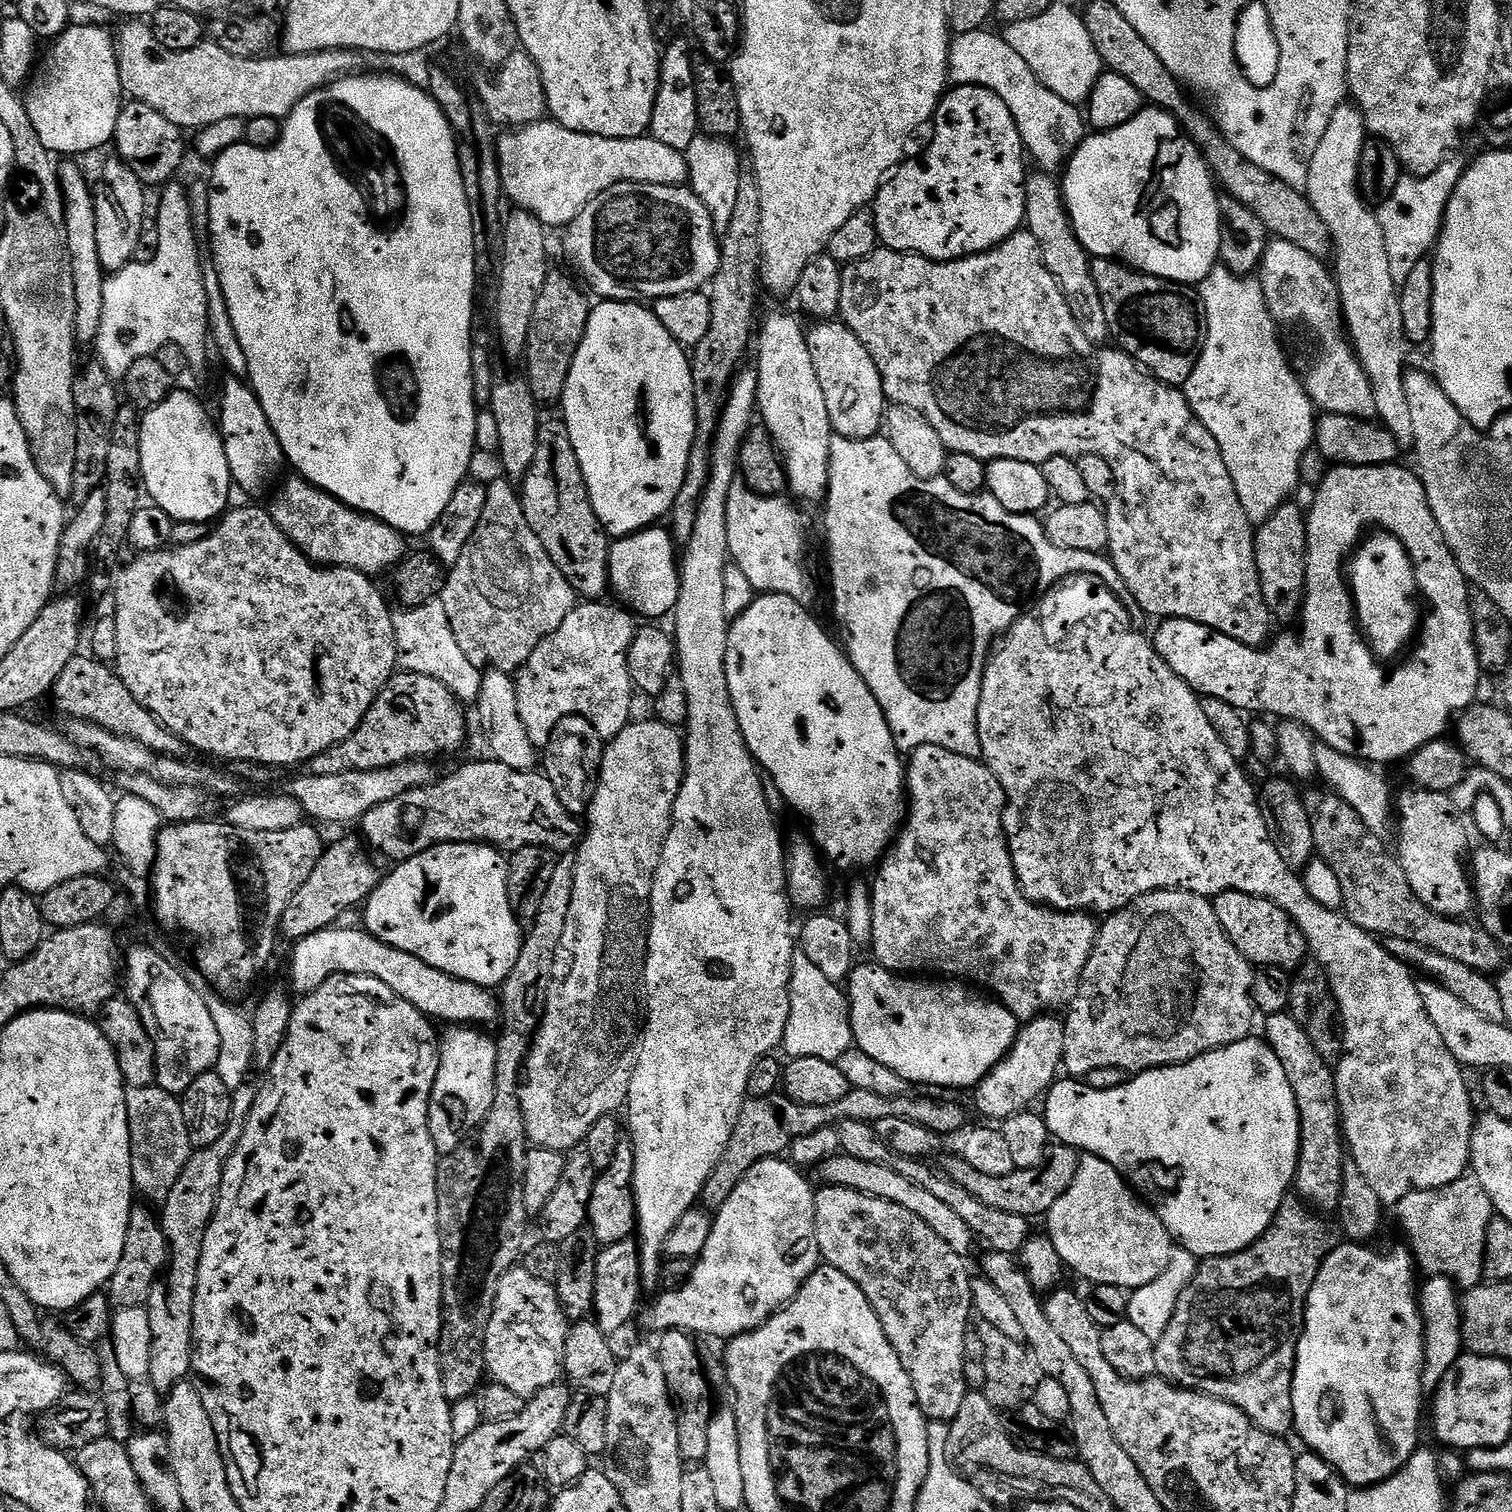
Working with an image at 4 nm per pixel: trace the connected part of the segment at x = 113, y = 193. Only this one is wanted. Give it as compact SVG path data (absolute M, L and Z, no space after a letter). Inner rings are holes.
M111 158L102 174L102 190L97 191L95 218L97 219L98 256L105 273L124 271L135 259L138 238L146 222L146 188L141 180L119 158Z

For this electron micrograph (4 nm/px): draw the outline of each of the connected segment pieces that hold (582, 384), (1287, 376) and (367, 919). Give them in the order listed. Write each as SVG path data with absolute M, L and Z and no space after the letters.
M600 302L589 311L588 325L584 331L582 342L574 354L574 362L570 366L570 378L566 378L566 386L562 397L564 413L562 419L568 427L568 437L574 446L574 454L578 454L578 462L582 466L584 481L590 494L590 502L594 506L594 514L600 520L609 537L633 536L643 528L651 528L669 515L674 498L678 498L678 490L682 490L682 478L686 478L686 462L690 462L690 450L694 446L696 419L694 418L694 378L692 362L684 345L679 344L670 332L658 322L655 311L640 302Z
M1217 266L1199 285L1198 291L1206 325L1204 352L1198 358L1196 369L1183 384L1182 391L1197 420L1214 434L1222 462L1226 462L1234 490L1238 490L1242 510L1246 510L1253 525L1260 526L1282 505L1289 503L1291 496L1288 495L1295 490L1296 484L1301 483L1300 463L1313 447L1318 412L1301 377L1292 373L1280 349L1280 340L1276 337L1278 325L1266 306L1259 283L1252 278L1236 276L1229 268Z
M440 844L393 868L396 869L381 879L363 905L363 927L368 935L418 957L456 980L465 980L479 988L499 989L510 970L514 970L524 941L521 921L510 906L505 857L486 844Z

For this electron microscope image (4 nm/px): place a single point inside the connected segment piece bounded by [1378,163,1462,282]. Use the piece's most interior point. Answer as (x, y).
(1413, 215)

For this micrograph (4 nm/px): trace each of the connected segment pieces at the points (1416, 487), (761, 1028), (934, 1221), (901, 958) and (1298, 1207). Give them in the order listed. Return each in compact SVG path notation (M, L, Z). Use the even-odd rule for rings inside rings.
M1332 470L1329 471L1327 475L1325 475L1324 479L1320 481L1318 487L1315 489L1315 492L1317 491L1316 501L1313 502L1312 509L1309 507L1306 512L1306 519L1308 521L1308 561L1306 562L1306 578L1304 579L1304 606L1303 608L1301 608L1300 615L1298 617L1298 625L1300 624L1300 633L1298 633L1297 636L1280 636L1277 638L1276 641L1274 641L1275 639L1273 639L1271 643L1269 643L1266 647L1263 647L1261 650L1259 650L1257 648L1250 648L1247 645L1230 638L1229 636L1211 634L1209 631L1203 629L1201 625L1196 624L1193 621L1186 621L1184 619L1173 618L1173 619L1165 619L1159 625L1161 627L1157 630L1155 636L1154 634L1152 636L1152 645L1156 653L1163 658L1163 660L1169 667L1170 671L1175 673L1176 676L1182 677L1183 681L1186 682L1188 685L1190 685L1192 691L1196 695L1202 698L1210 697L1214 699L1220 699L1222 702L1228 703L1230 707L1234 708L1236 712L1240 714L1247 714L1246 712L1265 712L1266 715L1276 716L1275 718L1279 718L1280 720L1293 720L1294 722L1298 722L1299 724L1301 724L1303 728L1308 729L1308 731L1312 733L1313 737L1315 737L1315 739L1319 741L1319 743L1323 745L1323 747L1333 748L1334 750L1338 750L1339 752L1341 752L1343 756L1355 757L1358 760L1364 761L1364 763L1366 764L1371 764L1373 766L1384 766L1380 764L1392 764L1395 762L1395 760L1401 760L1401 762L1407 761L1411 756L1415 754L1415 752L1419 748L1425 748L1426 745L1433 744L1436 740L1441 739L1441 737L1445 735L1444 731L1446 731L1447 728L1449 731L1450 725L1453 723L1453 721L1455 721L1457 717L1459 717L1461 714L1467 712L1469 708L1473 707L1475 700L1472 699L1474 699L1476 696L1476 687L1478 687L1480 684L1480 679L1482 679L1482 673L1480 670L1480 663L1478 662L1478 654L1476 653L1476 643L1474 642L1474 630L1472 629L1472 611L1470 610L1470 606L1468 605L1468 594L1470 591L1470 585L1466 577L1462 574L1462 570L1458 566L1458 562L1454 558L1454 554L1450 550L1450 546L1444 540L1442 530L1438 526L1438 522L1436 521L1436 519L1434 518L1434 514L1430 510L1430 502L1426 498L1426 490L1422 486L1422 482L1420 481L1419 475L1412 474L1412 476L1380 476L1384 474L1348 474L1352 476L1343 476L1343 474L1340 472L1343 471ZM1367 524L1381 524L1381 526L1379 527L1383 529L1385 533L1388 533L1388 535L1393 536L1393 538L1395 538L1398 542L1400 542L1402 546L1405 548L1405 550L1408 552L1409 558L1412 560L1413 570L1416 572L1416 586L1419 595L1422 597L1424 604L1425 602L1428 603L1429 608L1428 617L1426 617L1426 615L1423 617L1422 627L1419 629L1418 632L1418 642L1420 640L1420 645L1417 646L1416 653L1414 653L1413 656L1410 657L1409 660L1406 661L1404 665L1401 666L1401 668L1394 669L1393 672L1389 674L1389 676L1387 676L1387 674L1384 673L1383 670L1379 668L1378 665L1380 664L1378 663L1376 656L1373 655L1373 652L1370 649L1367 640L1365 640L1360 629L1357 627L1356 610L1353 607L1352 593L1350 591L1349 581L1345 579L1346 561L1349 559L1349 557L1353 555L1354 549L1357 547L1357 545L1361 543L1362 537L1365 535L1364 527L1366 527Z
M748 366L737 372L735 380L732 381L732 388L728 391L728 401L724 403L724 413L716 431L716 438L712 441L712 469L708 475L708 485L700 503L698 518L694 522L694 534L690 536L690 542L683 547L682 559L678 564L680 569L680 589L678 590L678 602L674 613L674 621L676 620L674 643L676 645L678 679L680 679L682 686L686 690L686 706L688 707L688 722L686 725L688 736L686 732L686 739L684 740L684 781L680 783L680 793L674 802L672 829L664 843L664 849L660 855L660 865L652 876L648 956L645 958L644 979L642 981L643 991L645 993L648 991L646 1023L642 1028L637 1065L634 1066L634 1074L630 1078L626 1101L626 1113L628 1112L626 1132L632 1141L632 1153L634 1154L632 1193L636 1199L640 1282L645 1289L652 1288L659 1282L660 1263L666 1260L664 1247L666 1246L666 1240L670 1238L670 1232L678 1226L678 1220L684 1214L693 1211L697 1207L698 1201L703 1197L706 1182L712 1176L712 1171L718 1166L718 1162L730 1142L730 1134L734 1134L734 1126L738 1122L740 1112L744 1109L746 1103L750 1070L754 1070L754 1066L759 1060L763 1060L765 1056L775 1053L783 1045L786 1022L790 1018L790 990L788 987L790 986L792 965L794 963L794 957L792 957L794 936L792 924L788 921L790 901L786 895L786 846L782 840L780 842L780 832L776 829L776 820L772 817L772 808L768 805L767 798L764 797L765 781L762 779L761 769L756 761L752 759L750 750L740 733L738 718L734 714L734 706L726 682L726 642L728 641L730 627L730 621L726 616L725 609L725 579L726 571L730 568L728 539L726 538L726 502L730 498L730 488L734 486L734 482L738 478L740 448L743 447L748 432L754 426L754 417L758 412L757 394L758 378L756 377L755 367Z
M837 1154L820 1164L818 1172L824 1179L825 1185L834 1188L849 1188L851 1191L861 1192L867 1196L902 1206L910 1214L924 1222L934 1234L938 1234L938 1238L942 1238L942 1242L946 1242L946 1246L950 1246L950 1250L954 1250L959 1256L971 1257L974 1237L970 1226L966 1226L966 1222L962 1222L962 1218L958 1218L958 1214L954 1214L954 1210L950 1210L950 1206L946 1206L946 1202L934 1198L934 1194L930 1194L922 1186L902 1178L902 1174L898 1174L895 1167L888 1164L871 1164L865 1160L859 1160L856 1156Z
M922 746L911 753L906 764L906 819L896 837L894 846L889 848L884 859L878 865L880 873L876 881L871 881L870 889L873 906L873 938L871 951L876 951L875 963L895 974L927 974L932 978L951 978L956 982L967 982L999 1000L1017 1021L1031 1022L1045 1014L1055 1013L1055 1008L1067 1009L1080 992L1080 979L1086 970L1086 964L1092 957L1092 947L1096 945L1098 924L1091 915L1058 912L1047 906L1032 903L1024 897L1020 883L1016 880L1016 871L1008 853L1008 841L1004 838L1004 791L989 772L987 764L971 756L959 756L945 748Z
M1285 1198L1271 1226L1249 1248L1243 1248L1233 1256L1205 1259L1197 1267L1196 1277L1180 1295L1164 1338L1170 1344L1182 1344L1187 1330L1190 1334L1200 1335L1200 1342L1204 1345L1204 1363L1190 1361L1186 1354L1178 1360L1181 1368L1177 1383L1183 1389L1225 1400L1240 1408L1263 1432L1281 1438L1287 1437L1287 1432L1291 1433L1294 1428L1292 1374L1296 1371L1296 1347L1304 1333L1304 1306L1308 1304L1308 1295L1314 1286L1314 1278L1318 1278L1322 1262L1338 1244L1337 1233L1332 1233L1324 1220L1327 1219L1309 1210L1299 1199Z

